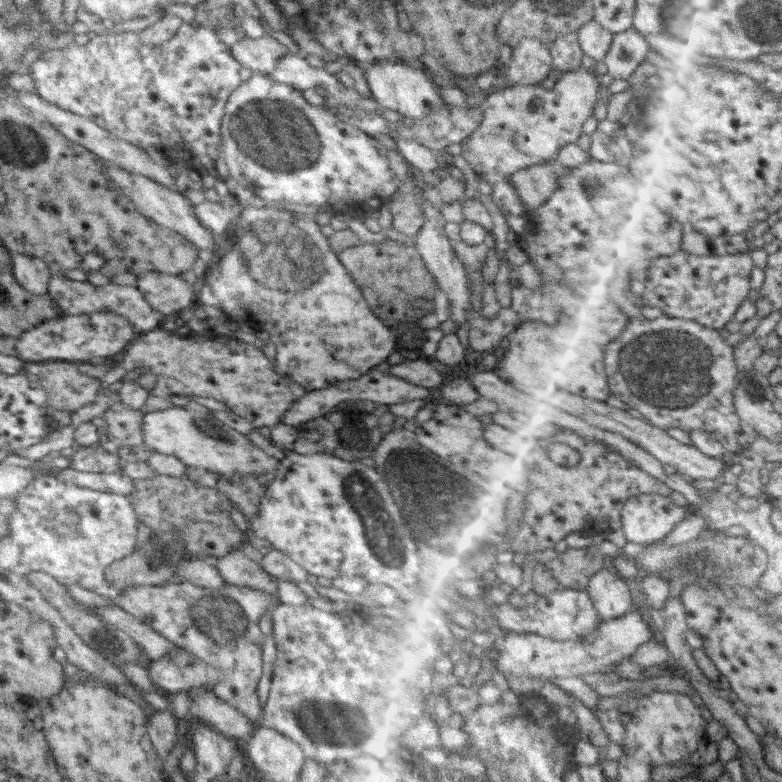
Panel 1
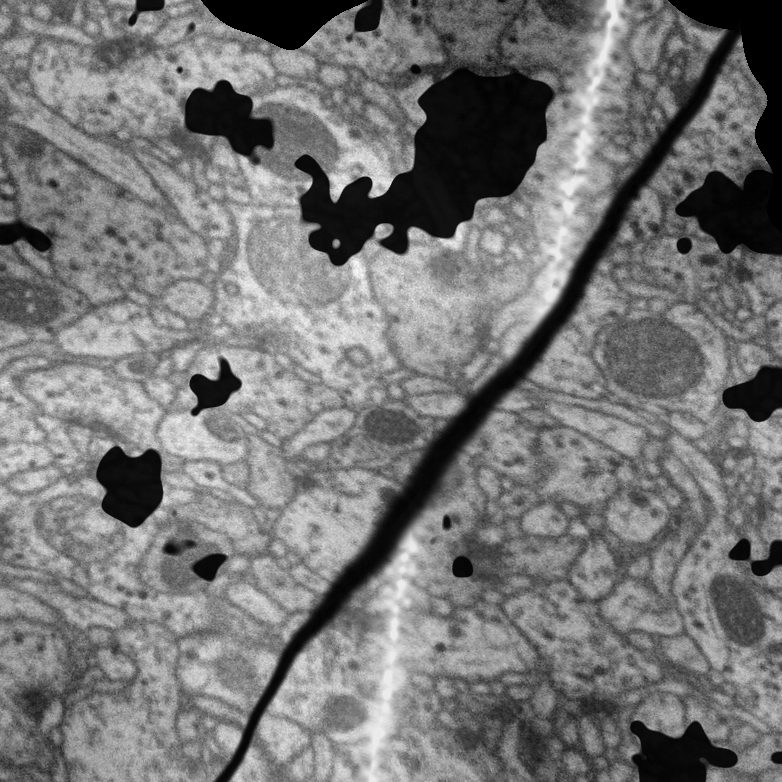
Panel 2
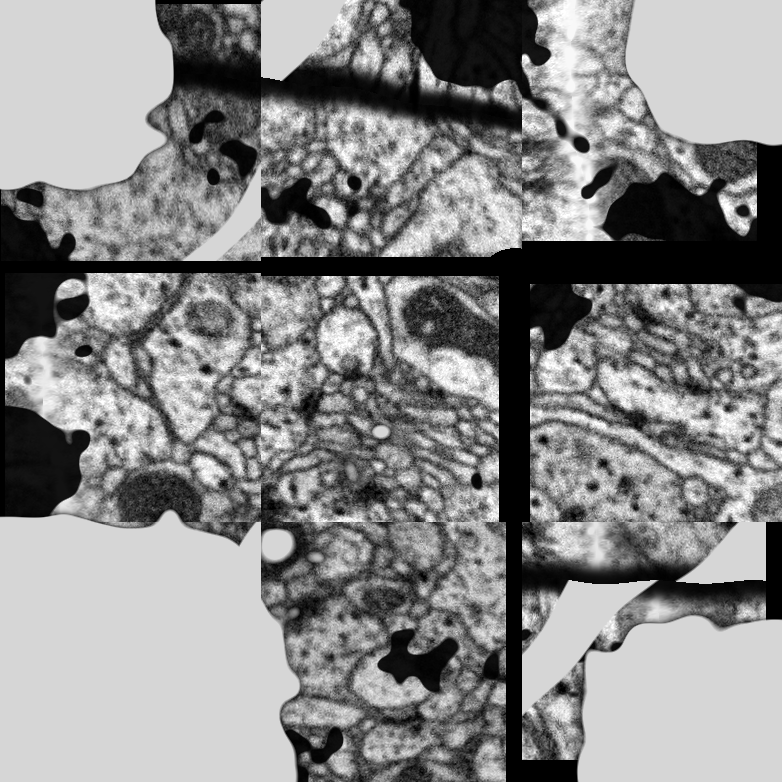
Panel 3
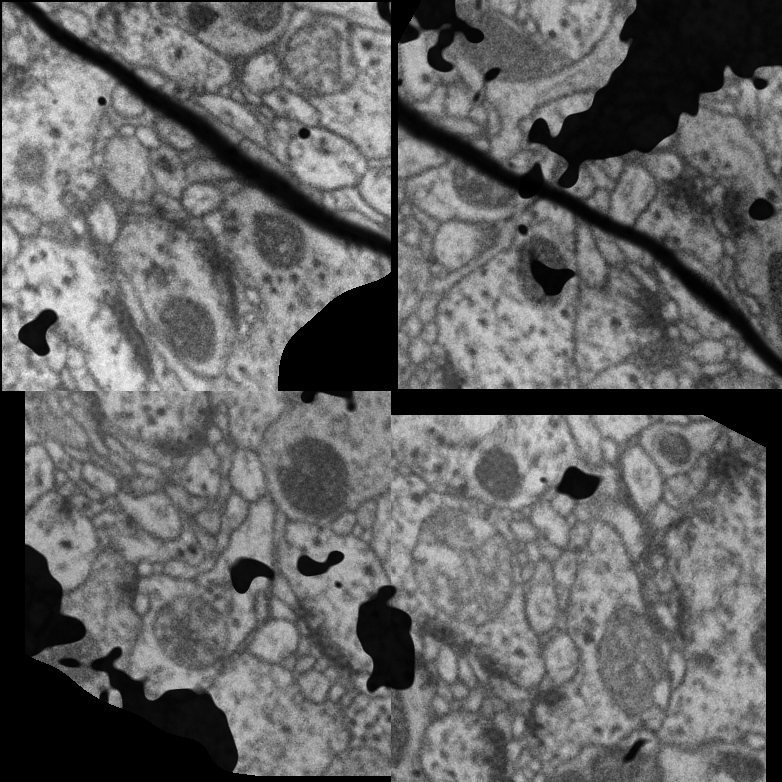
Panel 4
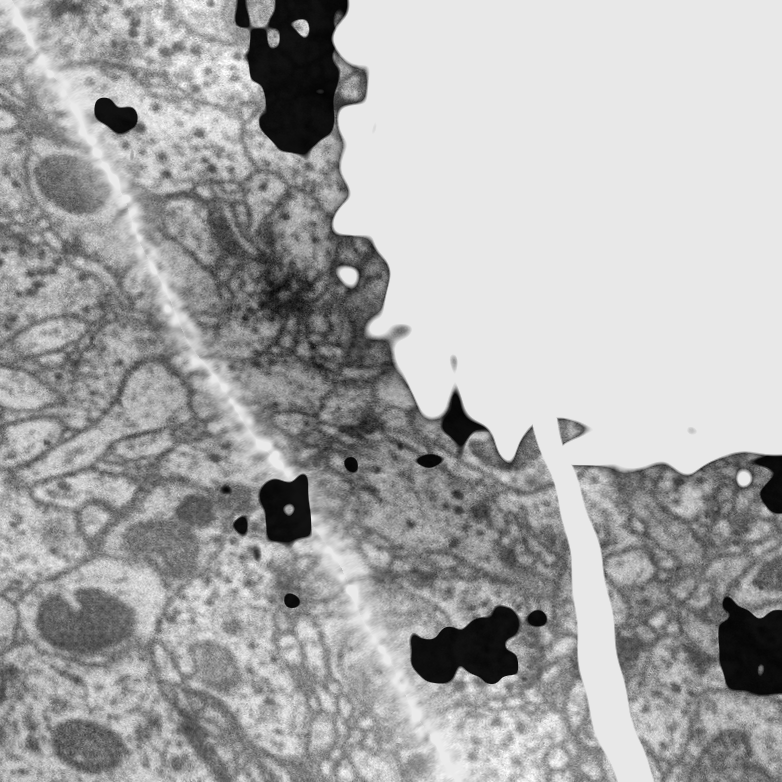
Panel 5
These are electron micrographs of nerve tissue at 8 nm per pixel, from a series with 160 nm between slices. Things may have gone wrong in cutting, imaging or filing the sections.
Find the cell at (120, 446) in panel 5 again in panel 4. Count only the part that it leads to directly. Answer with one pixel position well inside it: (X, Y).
(237, 115)

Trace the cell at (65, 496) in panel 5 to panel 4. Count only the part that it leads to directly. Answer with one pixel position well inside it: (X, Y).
(285, 103)

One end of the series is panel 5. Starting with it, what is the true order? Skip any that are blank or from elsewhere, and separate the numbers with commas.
5, 4, 3, 2, 1

